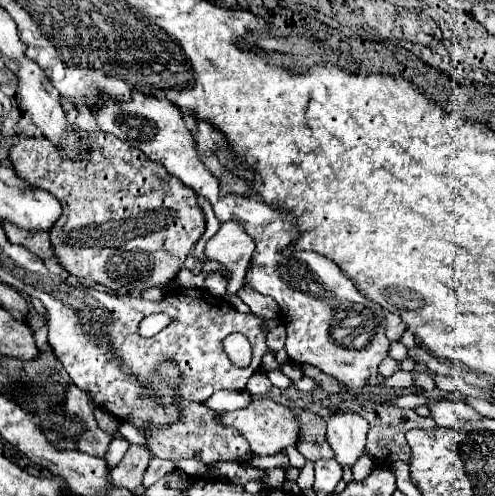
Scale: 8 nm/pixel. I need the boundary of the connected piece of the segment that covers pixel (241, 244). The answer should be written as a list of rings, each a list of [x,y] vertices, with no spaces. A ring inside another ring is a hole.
[[[228,220],[222,222],[220,230],[208,240],[204,252],[210,260],[224,264],[232,272],[228,280],[228,294],[236,294],[244,286],[244,274],[254,252],[254,240],[238,222]]]

